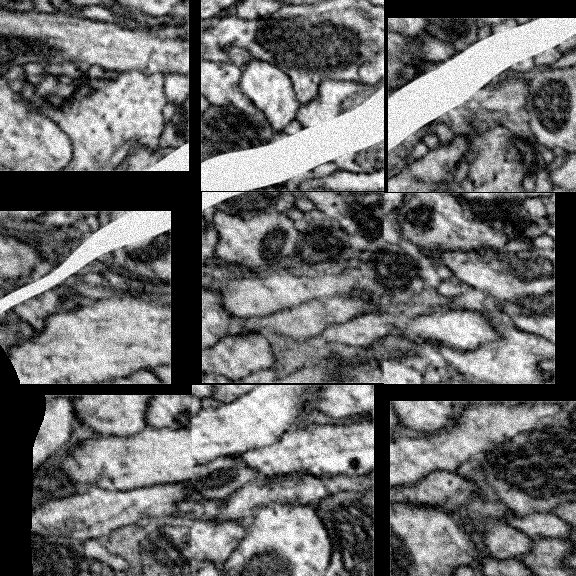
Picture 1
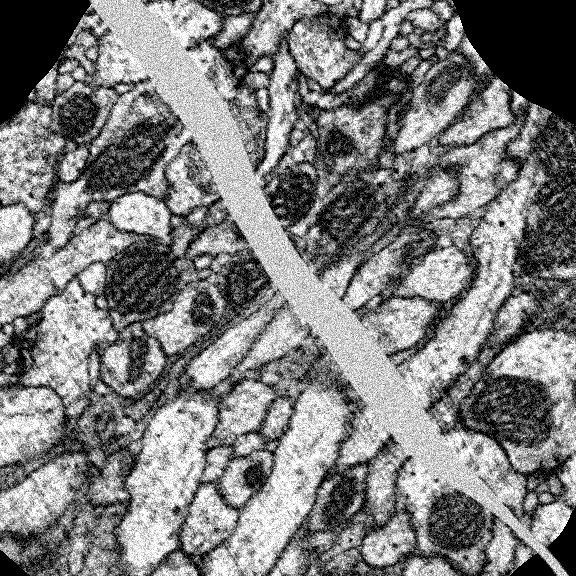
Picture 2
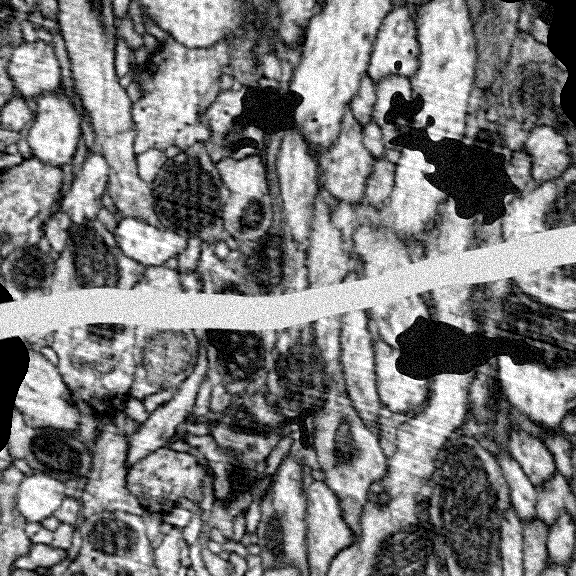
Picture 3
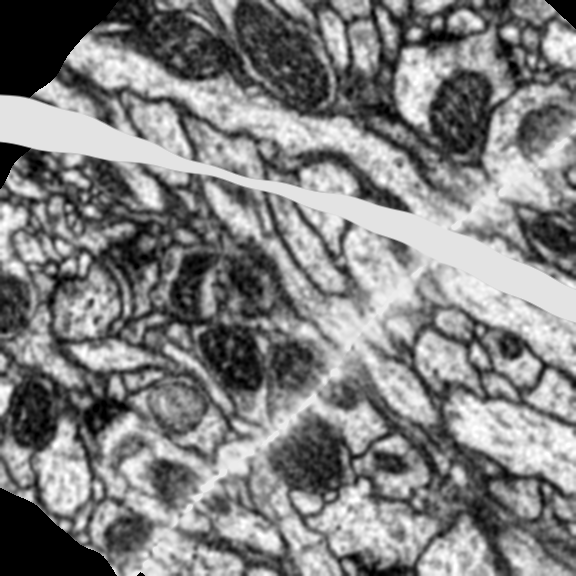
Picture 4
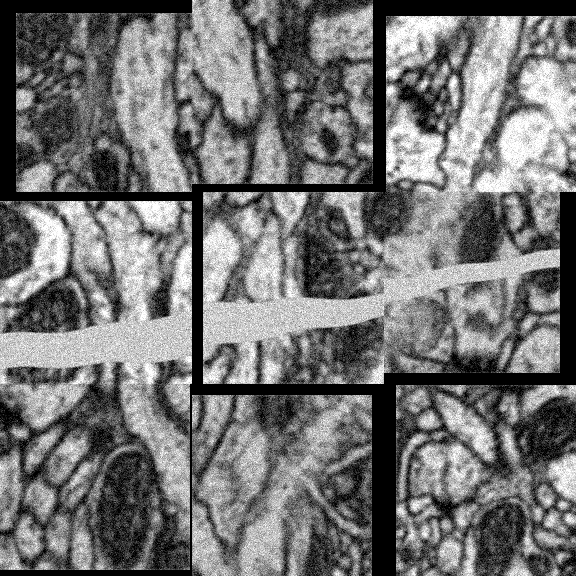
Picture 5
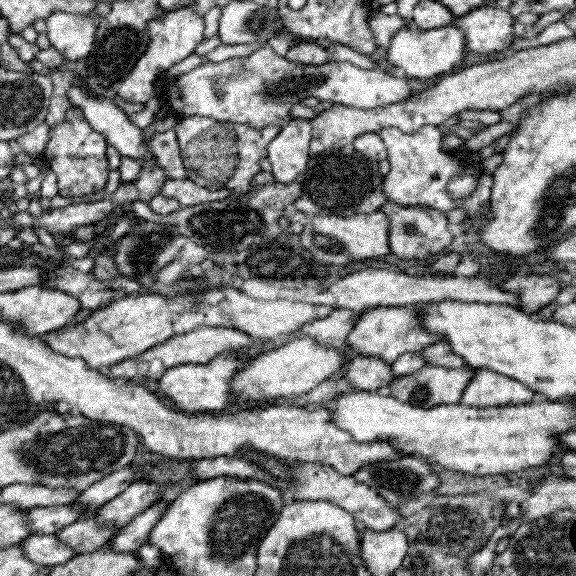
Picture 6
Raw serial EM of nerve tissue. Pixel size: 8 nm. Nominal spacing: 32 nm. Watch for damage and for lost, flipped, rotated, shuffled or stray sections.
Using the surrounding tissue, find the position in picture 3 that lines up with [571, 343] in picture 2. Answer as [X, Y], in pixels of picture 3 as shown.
[545, 422]

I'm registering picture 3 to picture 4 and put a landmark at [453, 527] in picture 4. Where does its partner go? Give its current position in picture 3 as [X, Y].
[231, 37]

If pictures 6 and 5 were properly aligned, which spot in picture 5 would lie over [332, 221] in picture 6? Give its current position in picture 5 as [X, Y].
[360, 219]

